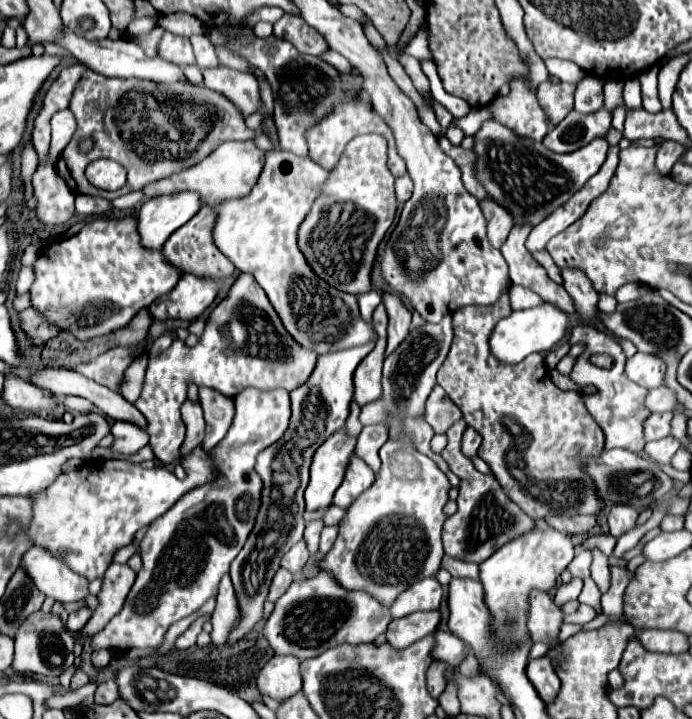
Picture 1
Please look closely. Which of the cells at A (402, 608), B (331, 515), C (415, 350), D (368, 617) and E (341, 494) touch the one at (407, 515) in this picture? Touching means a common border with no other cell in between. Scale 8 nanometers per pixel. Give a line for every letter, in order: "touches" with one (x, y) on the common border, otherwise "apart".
A: touches (411, 585)
B: touches (342, 519)
C: touches (420, 451)
D: touches (354, 589)
E: touches (361, 493)

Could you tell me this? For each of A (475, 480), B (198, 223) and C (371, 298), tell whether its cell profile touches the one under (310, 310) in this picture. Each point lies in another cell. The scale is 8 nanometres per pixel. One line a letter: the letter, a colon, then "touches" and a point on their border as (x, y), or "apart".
A: apart
B: touches (217, 246)
C: touches (360, 312)

